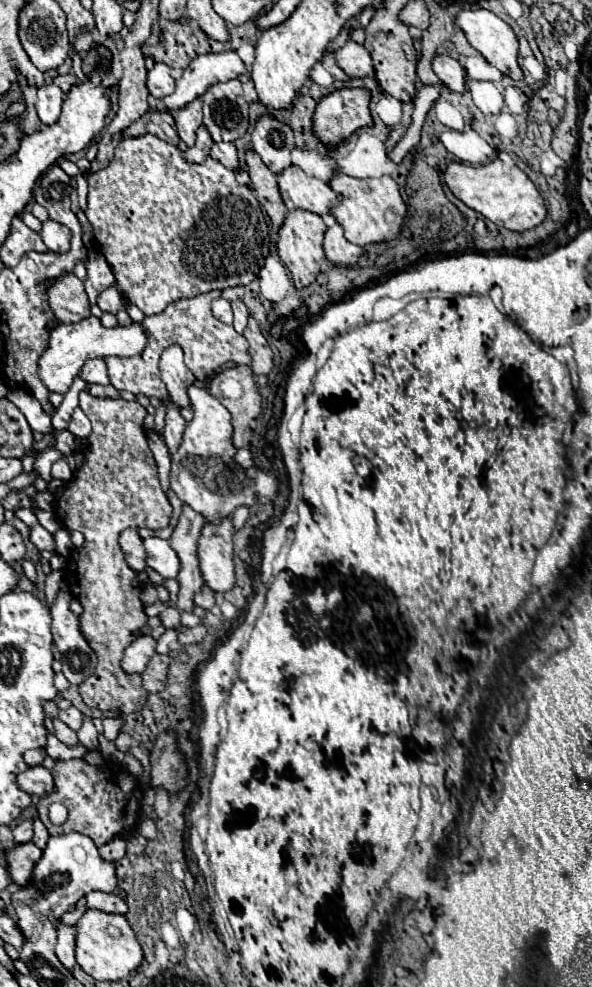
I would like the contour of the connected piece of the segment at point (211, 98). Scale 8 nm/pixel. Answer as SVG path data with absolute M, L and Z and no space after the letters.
M238 80L210 86L202 94L202 106L204 124L208 126L214 142L238 140L248 130L248 102Z

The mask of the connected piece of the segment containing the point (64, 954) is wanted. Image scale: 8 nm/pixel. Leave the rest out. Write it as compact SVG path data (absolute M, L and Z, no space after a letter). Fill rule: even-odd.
M58 924L58 942L56 942L56 956L64 964L64 968L72 970L76 964L74 958L74 946L76 946L76 928L68 928Z

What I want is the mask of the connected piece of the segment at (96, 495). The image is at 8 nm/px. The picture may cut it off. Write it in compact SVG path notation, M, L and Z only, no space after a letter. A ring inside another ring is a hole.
M80 392L80 408L92 422L92 432L82 448L82 464L78 466L74 478L66 484L66 490L56 500L56 514L60 522L70 530L78 530L84 534L84 544L72 550L68 560L66 582L72 594L78 594L78 602L82 604L84 612L80 616L80 630L90 644L90 648L98 656L96 670L80 684L80 694L86 706L98 710L114 710L118 708L124 714L132 714L146 704L146 690L142 688L142 678L138 674L124 674L120 668L120 660L124 648L128 648L134 640L132 632L142 628L148 620L144 614L144 606L140 602L140 582L138 574L130 570L124 562L124 556L118 548L118 534L130 526L146 527L151 530L166 528L172 516L172 506L158 482L158 468L154 462L152 452L148 450L148 438L144 432L144 416L146 408L138 402L128 400L112 400L112 398L96 398L90 392Z

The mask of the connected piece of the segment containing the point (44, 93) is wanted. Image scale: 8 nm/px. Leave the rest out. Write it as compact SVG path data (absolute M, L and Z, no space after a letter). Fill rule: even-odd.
M42 86L38 88L38 100L36 100L36 112L42 124L52 124L56 118L60 118L64 94L58 86Z

